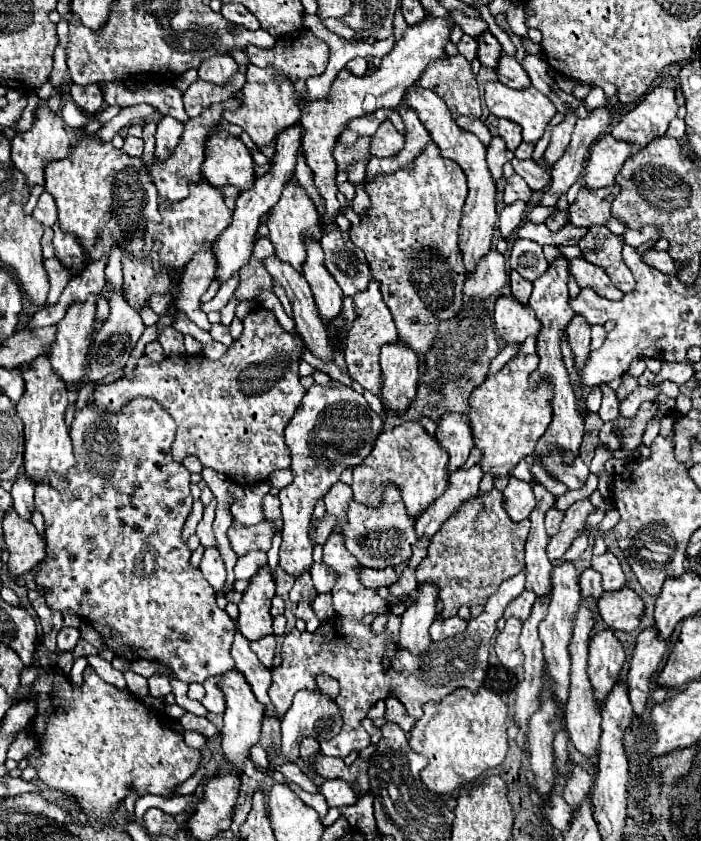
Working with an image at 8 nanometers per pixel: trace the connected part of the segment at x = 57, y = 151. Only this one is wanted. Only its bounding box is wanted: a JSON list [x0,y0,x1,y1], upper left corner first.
[12,101,70,187]

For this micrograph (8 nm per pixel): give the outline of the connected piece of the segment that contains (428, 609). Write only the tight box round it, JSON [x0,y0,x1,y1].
[398,583,438,655]

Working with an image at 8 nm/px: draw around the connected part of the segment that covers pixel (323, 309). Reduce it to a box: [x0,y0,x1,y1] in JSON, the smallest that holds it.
[302,241,342,327]

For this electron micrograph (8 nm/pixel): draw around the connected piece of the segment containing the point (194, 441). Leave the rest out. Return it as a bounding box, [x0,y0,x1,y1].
[94,307,306,487]

